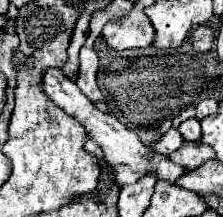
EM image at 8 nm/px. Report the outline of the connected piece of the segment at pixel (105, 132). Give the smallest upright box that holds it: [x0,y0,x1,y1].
[40,68,184,186]

